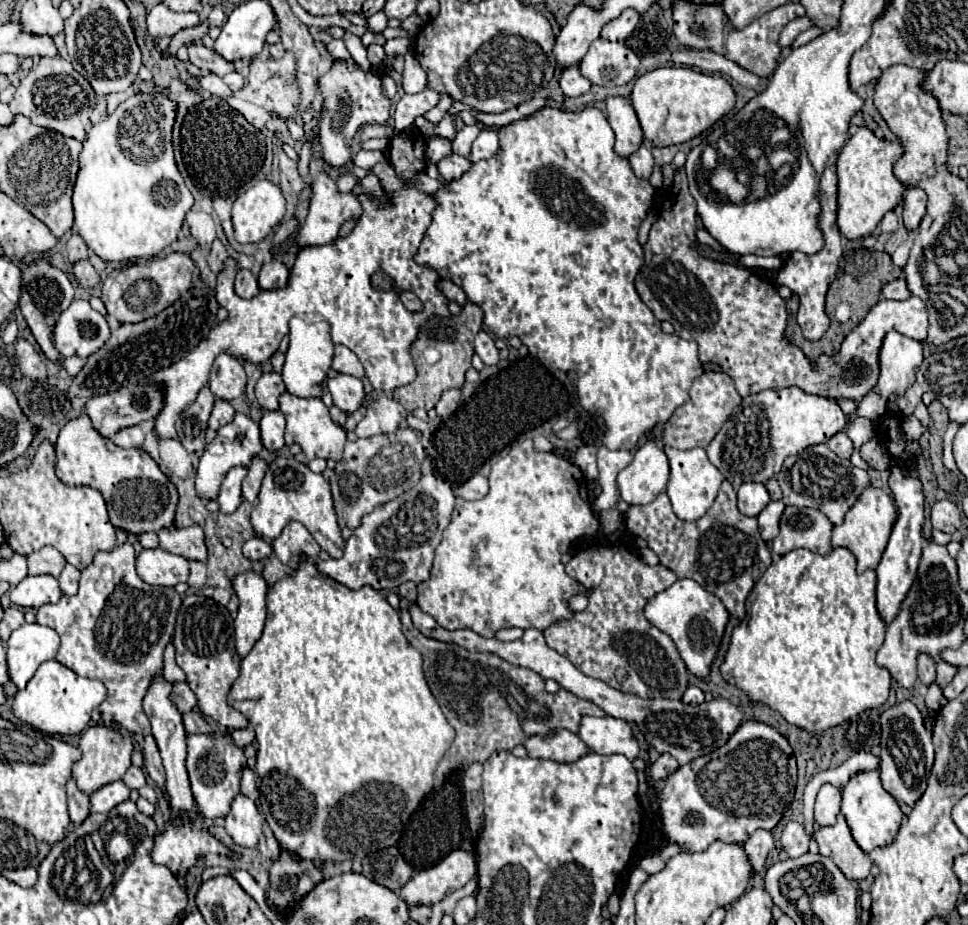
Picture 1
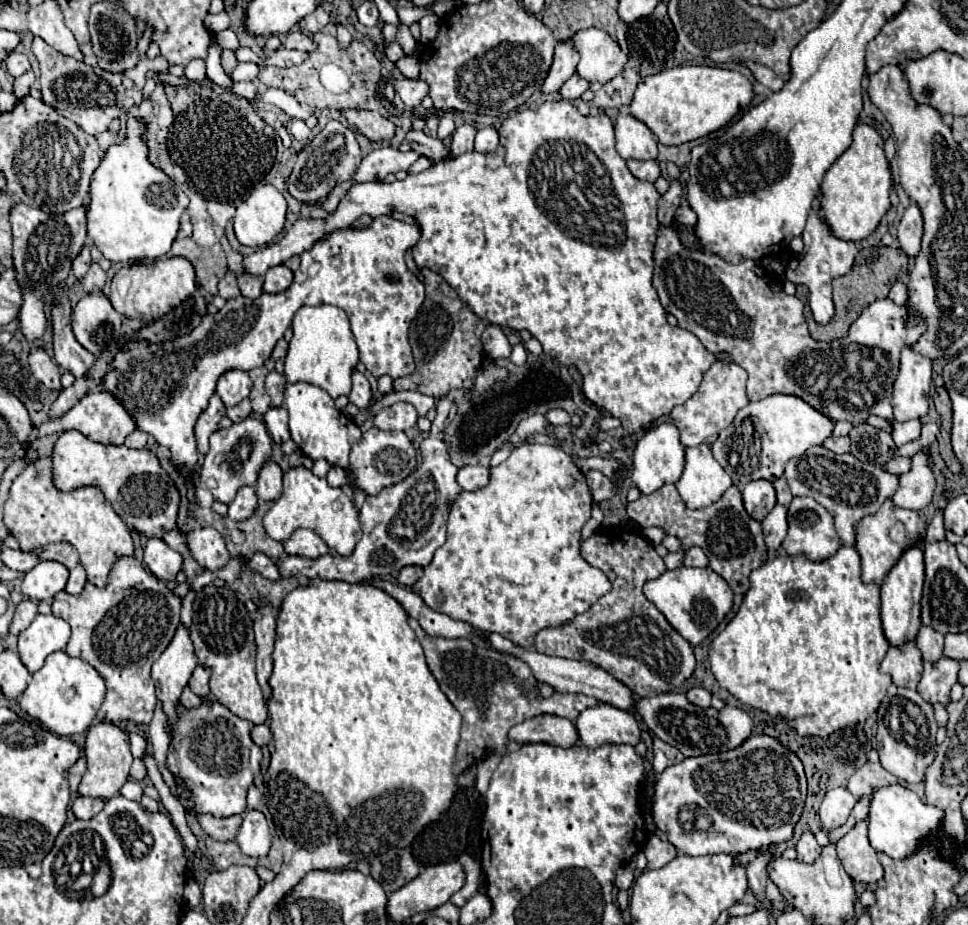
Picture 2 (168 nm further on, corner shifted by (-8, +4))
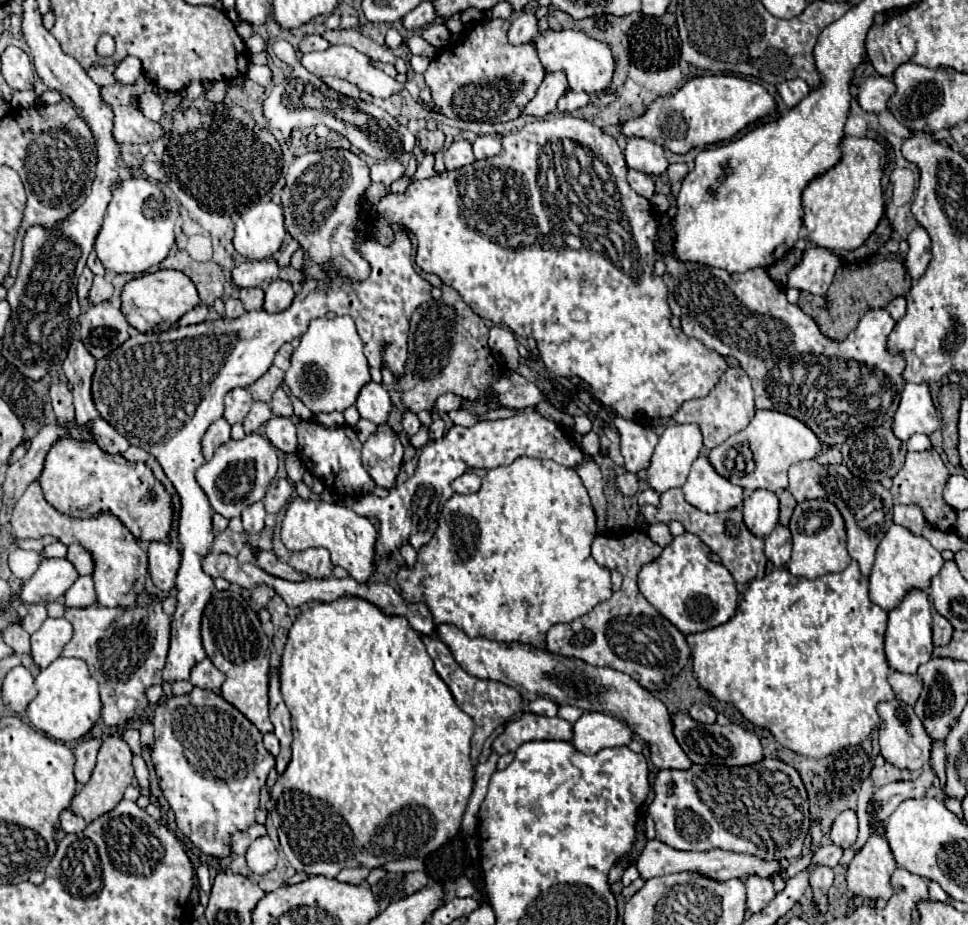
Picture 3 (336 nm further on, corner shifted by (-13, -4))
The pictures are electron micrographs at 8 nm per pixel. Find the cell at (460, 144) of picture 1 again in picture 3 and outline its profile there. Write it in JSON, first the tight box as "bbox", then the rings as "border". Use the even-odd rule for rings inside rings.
{"bbox":[444,140,476,170],"border":[[[460,140],[460,142],[452,142],[450,148],[444,152],[444,164],[446,170],[456,170],[462,166],[472,164],[476,158],[472,154],[472,144],[468,140]]]}

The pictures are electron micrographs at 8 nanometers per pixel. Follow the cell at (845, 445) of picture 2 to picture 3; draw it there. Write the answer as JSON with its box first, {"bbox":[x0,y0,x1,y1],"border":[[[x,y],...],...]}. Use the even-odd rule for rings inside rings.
{"bbox":[816,448,842,464],"border":[[[828,448],[824,454],[820,454],[816,458],[818,464],[840,464],[842,462],[842,454],[838,448]]]}

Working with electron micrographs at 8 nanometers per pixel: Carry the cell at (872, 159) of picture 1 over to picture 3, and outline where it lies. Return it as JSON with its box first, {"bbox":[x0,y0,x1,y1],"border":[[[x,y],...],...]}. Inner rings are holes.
{"bbox":[802,136,884,252],"border":[[[844,136],[840,142],[840,162],[808,182],[802,192],[802,224],[808,230],[810,244],[828,248],[832,252],[854,250],[864,244],[864,240],[876,230],[884,214],[884,198],[880,186],[882,166],[876,148],[876,140]]]}

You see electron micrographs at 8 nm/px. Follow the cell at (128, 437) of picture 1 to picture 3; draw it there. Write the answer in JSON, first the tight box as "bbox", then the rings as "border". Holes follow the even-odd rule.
{"bbox":[122,446,148,462],"border":[[[130,446],[122,456],[124,456],[128,462],[146,462],[146,460],[148,460],[148,452],[144,452],[142,448],[136,448],[136,446]]]}

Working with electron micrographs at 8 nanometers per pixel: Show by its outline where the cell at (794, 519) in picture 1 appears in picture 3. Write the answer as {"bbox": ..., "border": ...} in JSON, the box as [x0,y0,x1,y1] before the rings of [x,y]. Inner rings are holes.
{"bbox":[788,500,852,578],"border":[[[828,500],[798,502],[790,518],[790,532],[792,532],[794,548],[792,548],[792,560],[788,564],[788,570],[794,576],[818,578],[830,572],[842,572],[852,562],[846,550],[844,518],[840,516],[834,504],[828,504]]]}

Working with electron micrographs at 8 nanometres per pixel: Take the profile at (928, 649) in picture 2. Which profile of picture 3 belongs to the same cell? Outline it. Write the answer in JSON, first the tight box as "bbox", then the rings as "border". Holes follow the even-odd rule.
{"bbox":[932,610,952,646],"border":[[[932,610],[932,618],[934,618],[934,624],[932,624],[932,632],[934,632],[934,644],[936,646],[946,646],[952,638],[952,624],[948,624],[948,620],[944,620],[944,616],[940,616],[936,610]]]}

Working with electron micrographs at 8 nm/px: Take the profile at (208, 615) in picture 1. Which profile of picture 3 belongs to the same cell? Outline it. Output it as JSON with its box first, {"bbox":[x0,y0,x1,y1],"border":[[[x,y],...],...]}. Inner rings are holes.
{"bbox":[202,590,274,734],"border":[[[238,590],[214,592],[202,616],[202,642],[208,658],[226,674],[222,696],[234,704],[262,734],[274,730],[268,718],[268,680],[270,680],[270,638],[264,634],[258,614],[248,606]]]}

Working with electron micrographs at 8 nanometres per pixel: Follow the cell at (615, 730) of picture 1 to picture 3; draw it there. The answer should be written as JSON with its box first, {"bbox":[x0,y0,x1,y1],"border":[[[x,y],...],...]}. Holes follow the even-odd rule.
{"bbox":[572,712,632,754],"border":[[[584,712],[572,724],[572,746],[584,754],[596,754],[604,748],[626,746],[632,740],[632,730],[606,714]]]}

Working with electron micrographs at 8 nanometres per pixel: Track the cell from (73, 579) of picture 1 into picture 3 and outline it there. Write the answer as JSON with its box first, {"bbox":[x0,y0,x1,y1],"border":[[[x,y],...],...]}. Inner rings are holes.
{"bbox":[64,576,96,608],"border":[[[80,576],[64,594],[66,606],[76,606],[76,608],[88,608],[96,604],[96,592],[94,592],[94,582],[92,576]]]}

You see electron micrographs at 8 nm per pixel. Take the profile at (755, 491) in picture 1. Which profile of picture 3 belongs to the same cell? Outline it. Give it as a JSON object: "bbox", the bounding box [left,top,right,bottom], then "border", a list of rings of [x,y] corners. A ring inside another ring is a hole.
{"bbox":[744,490,778,538],"border":[[[754,490],[744,500],[744,524],[754,536],[766,538],[778,524],[778,496],[768,490]]]}

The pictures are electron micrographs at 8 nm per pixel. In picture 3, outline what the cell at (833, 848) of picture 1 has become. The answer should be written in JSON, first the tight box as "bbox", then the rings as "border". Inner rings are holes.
{"bbox":[846,834,896,900],"border":[[[872,834],[864,848],[852,858],[846,870],[846,884],[854,896],[864,900],[888,900],[894,892],[890,876],[896,870],[896,860],[886,838]]]}

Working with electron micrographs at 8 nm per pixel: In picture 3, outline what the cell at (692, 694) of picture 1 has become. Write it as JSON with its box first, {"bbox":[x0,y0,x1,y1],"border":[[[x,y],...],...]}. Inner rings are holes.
{"bbox":[688,704,716,724],"border":[[[694,704],[688,714],[690,714],[690,718],[694,718],[702,724],[714,724],[716,722],[716,712],[710,706],[704,706],[704,704]]]}

